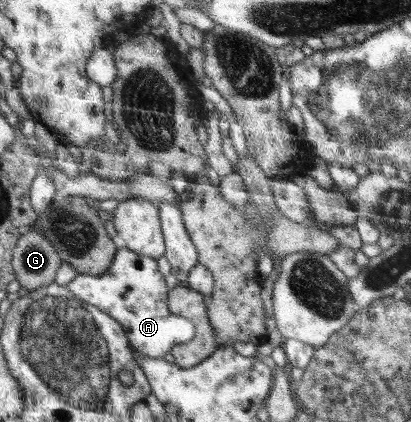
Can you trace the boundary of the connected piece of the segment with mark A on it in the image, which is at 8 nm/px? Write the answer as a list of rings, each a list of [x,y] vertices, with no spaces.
[[[120,246],[108,271],[102,275],[78,274],[66,285],[78,299],[101,308],[113,316],[125,331],[129,343],[137,352],[148,357],[164,357],[175,345],[186,343],[196,335],[195,325],[185,317],[169,310],[168,287],[160,275],[156,261]]]

